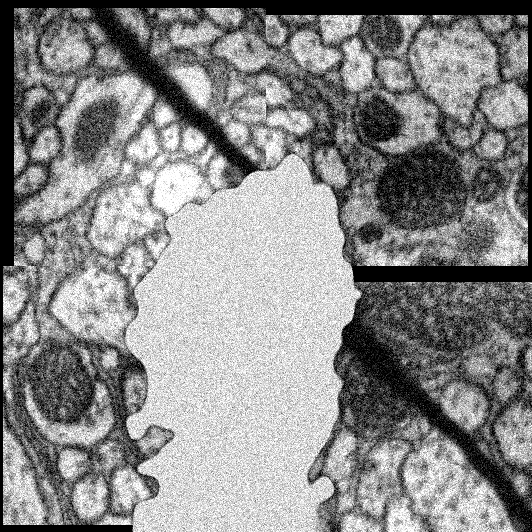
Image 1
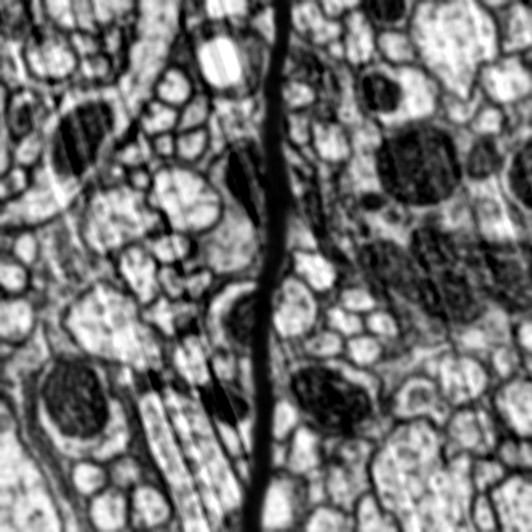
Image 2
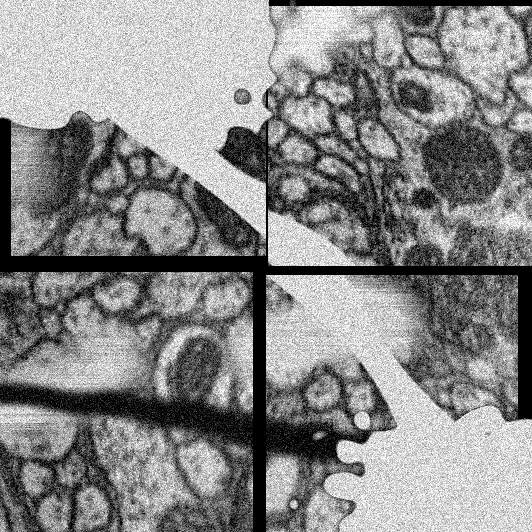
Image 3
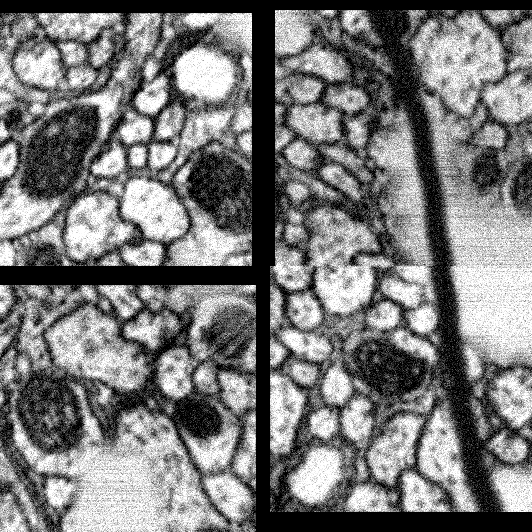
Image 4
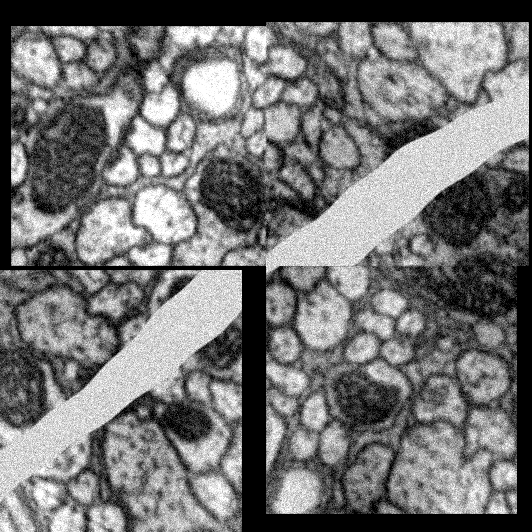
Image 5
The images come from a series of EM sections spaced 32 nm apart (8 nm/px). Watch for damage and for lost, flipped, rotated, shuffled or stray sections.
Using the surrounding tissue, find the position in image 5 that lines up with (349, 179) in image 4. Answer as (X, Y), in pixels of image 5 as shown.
(303, 176)

